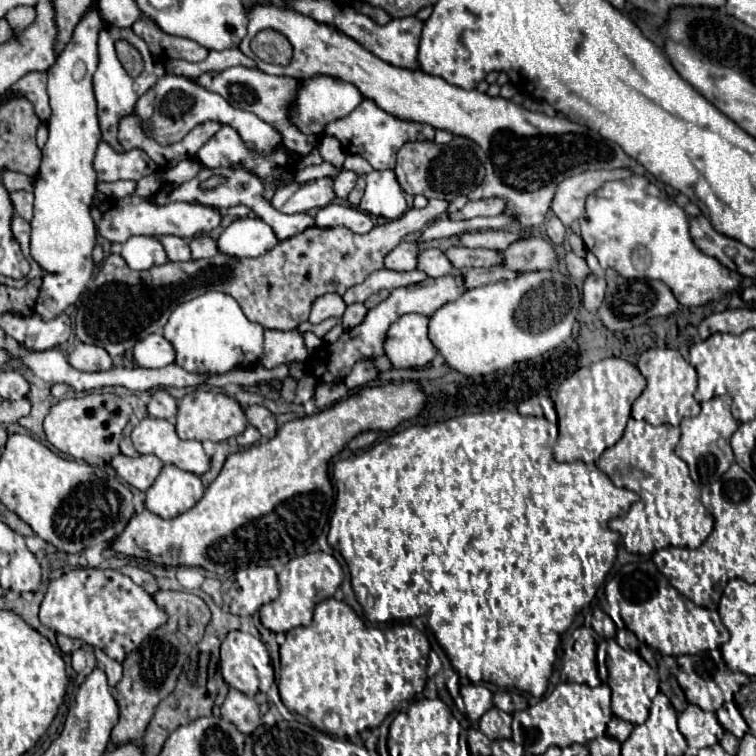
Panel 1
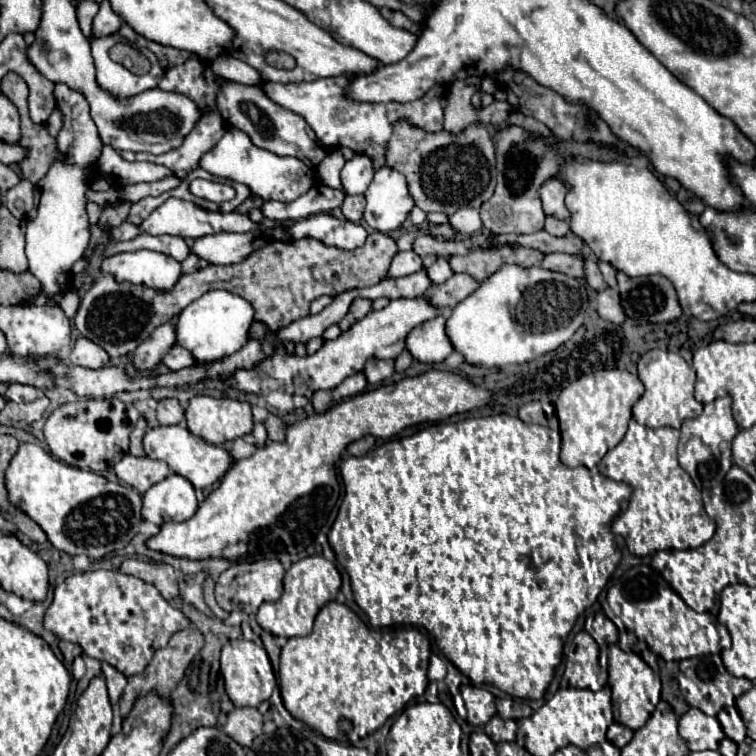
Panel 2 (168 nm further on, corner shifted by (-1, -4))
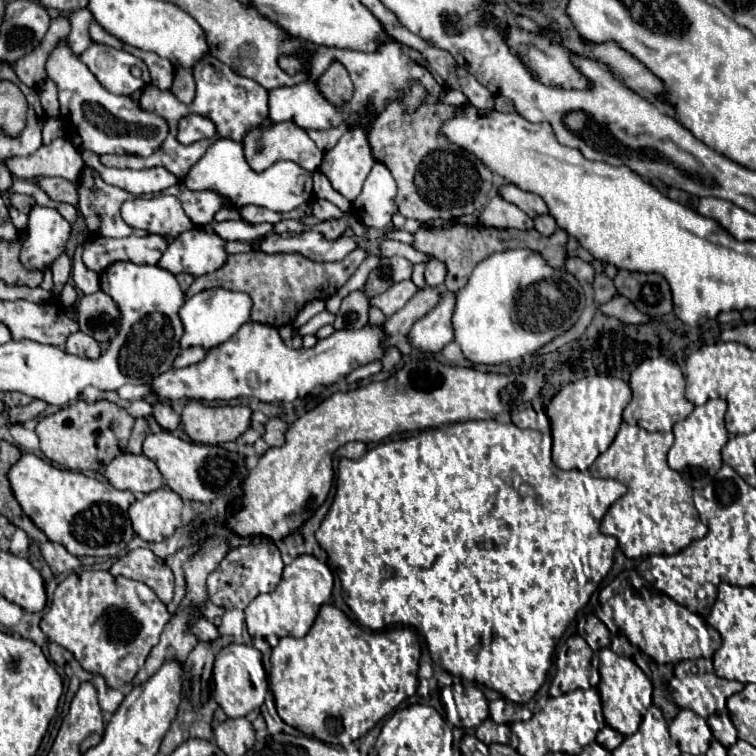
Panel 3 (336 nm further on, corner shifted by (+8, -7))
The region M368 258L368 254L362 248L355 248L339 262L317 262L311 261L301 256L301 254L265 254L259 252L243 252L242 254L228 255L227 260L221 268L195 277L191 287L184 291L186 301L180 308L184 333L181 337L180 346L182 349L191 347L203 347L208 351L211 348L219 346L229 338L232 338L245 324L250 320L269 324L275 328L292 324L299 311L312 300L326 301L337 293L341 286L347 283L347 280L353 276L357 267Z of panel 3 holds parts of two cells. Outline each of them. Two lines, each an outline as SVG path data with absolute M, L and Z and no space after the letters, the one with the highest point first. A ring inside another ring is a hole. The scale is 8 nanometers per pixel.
M359 247L339 262L311 261L301 254L243 252L228 255L225 264L215 272L195 277L191 287L184 293L186 299L189 299L194 294L215 287L245 292L251 296L253 302L250 320L280 328L285 324L292 324L299 311L312 300L326 301L334 296L365 258L368 258L368 254Z
M221 287L208 288L208 290L194 294L186 299L179 311L184 327L180 341L181 348L203 347L209 351L219 346L232 338L237 330L251 319L252 306L252 298L249 294Z

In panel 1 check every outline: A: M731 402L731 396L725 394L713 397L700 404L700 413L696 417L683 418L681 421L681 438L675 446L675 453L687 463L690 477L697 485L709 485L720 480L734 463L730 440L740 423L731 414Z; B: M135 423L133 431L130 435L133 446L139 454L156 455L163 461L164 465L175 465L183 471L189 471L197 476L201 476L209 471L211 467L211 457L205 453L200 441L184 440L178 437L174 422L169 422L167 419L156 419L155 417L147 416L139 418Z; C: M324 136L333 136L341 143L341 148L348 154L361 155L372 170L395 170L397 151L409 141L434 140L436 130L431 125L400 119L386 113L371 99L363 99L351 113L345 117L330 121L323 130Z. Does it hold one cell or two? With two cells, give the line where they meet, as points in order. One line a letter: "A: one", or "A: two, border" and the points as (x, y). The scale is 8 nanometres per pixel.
A: one
B: one
C: one

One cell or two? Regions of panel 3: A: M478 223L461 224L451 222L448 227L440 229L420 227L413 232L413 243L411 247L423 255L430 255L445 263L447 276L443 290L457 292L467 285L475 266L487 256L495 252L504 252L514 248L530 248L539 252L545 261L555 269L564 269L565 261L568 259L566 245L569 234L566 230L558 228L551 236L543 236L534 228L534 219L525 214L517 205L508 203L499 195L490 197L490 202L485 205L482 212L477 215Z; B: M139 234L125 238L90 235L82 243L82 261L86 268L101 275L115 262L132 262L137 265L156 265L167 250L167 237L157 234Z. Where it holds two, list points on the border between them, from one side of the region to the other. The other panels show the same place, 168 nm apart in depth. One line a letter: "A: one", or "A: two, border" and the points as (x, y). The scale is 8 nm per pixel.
A: two, border (478, 223), (488, 227), (506, 227), (522, 230), (533, 227)
B: one

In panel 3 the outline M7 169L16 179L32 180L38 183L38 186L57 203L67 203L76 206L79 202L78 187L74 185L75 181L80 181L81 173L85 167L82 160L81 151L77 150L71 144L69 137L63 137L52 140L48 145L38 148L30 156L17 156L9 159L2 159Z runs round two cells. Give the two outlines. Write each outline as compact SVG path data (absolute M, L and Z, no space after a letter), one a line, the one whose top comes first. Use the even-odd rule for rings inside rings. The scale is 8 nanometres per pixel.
M69 137L52 140L38 148L30 156L2 159L16 179L36 181L41 176L66 178L70 182L80 181L85 167L81 151L71 144Z
M41 176L35 182L57 203L62 202L76 206L79 202L78 187L66 178Z

